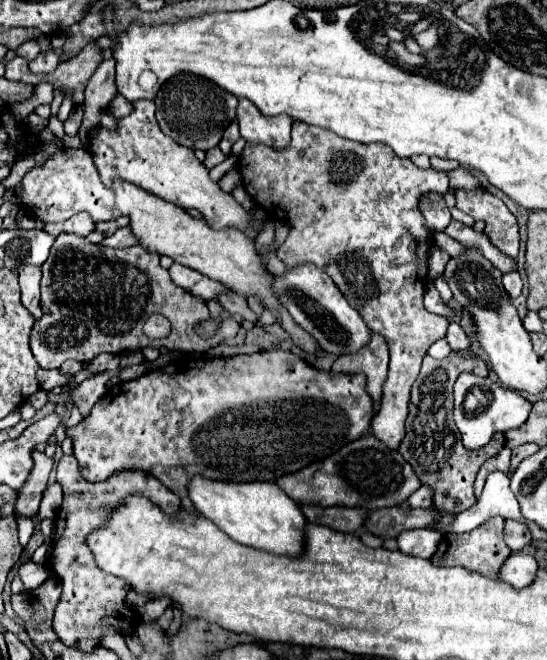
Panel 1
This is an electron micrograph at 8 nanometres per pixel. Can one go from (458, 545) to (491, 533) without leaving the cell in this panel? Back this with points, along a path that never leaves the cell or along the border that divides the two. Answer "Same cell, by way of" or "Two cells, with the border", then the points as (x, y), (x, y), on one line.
Same cell, by way of (475, 544)

